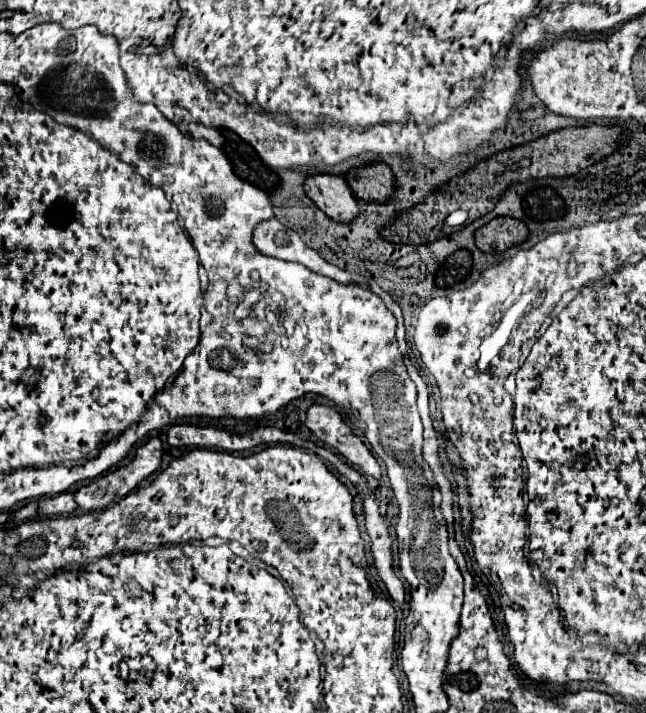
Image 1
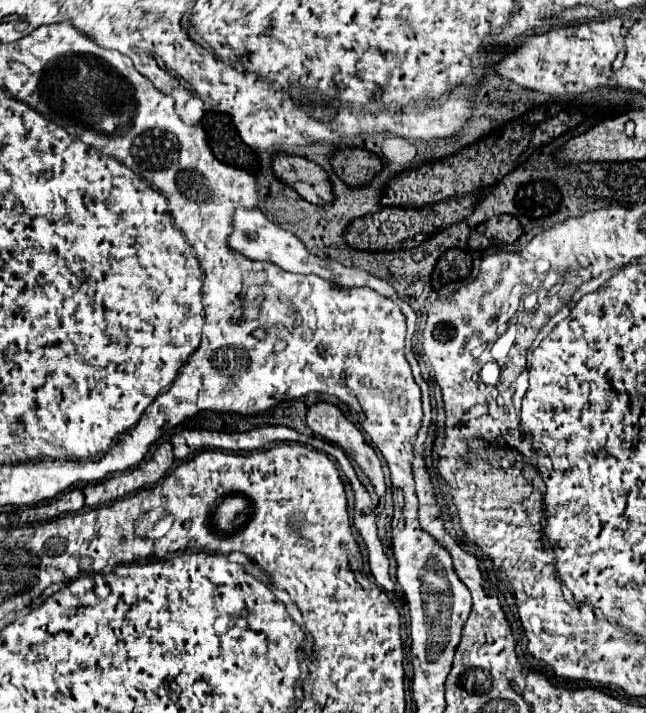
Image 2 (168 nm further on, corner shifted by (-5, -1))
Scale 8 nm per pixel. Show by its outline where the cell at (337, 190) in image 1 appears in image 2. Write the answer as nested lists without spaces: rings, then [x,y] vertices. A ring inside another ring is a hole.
[[[276,154],[272,160],[274,174],[294,186],[294,190],[308,202],[316,206],[334,202],[334,188],[328,178],[328,172],[320,168],[316,162],[310,162],[300,156]]]

